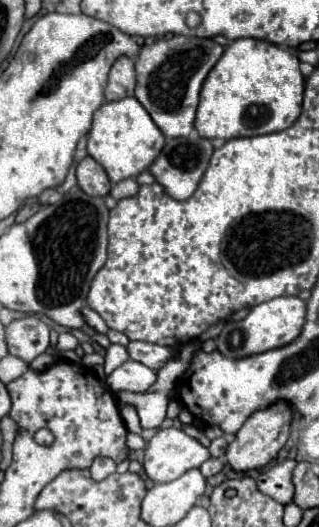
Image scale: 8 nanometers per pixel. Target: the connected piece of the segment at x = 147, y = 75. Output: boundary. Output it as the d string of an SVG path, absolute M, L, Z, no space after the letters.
M173 35L169 39L157 39L153 45L143 45L135 59L137 87L135 97L147 109L155 125L167 137L187 137L195 123L199 105L199 93L207 73L223 55L223 47L213 39L197 39L185 35Z

